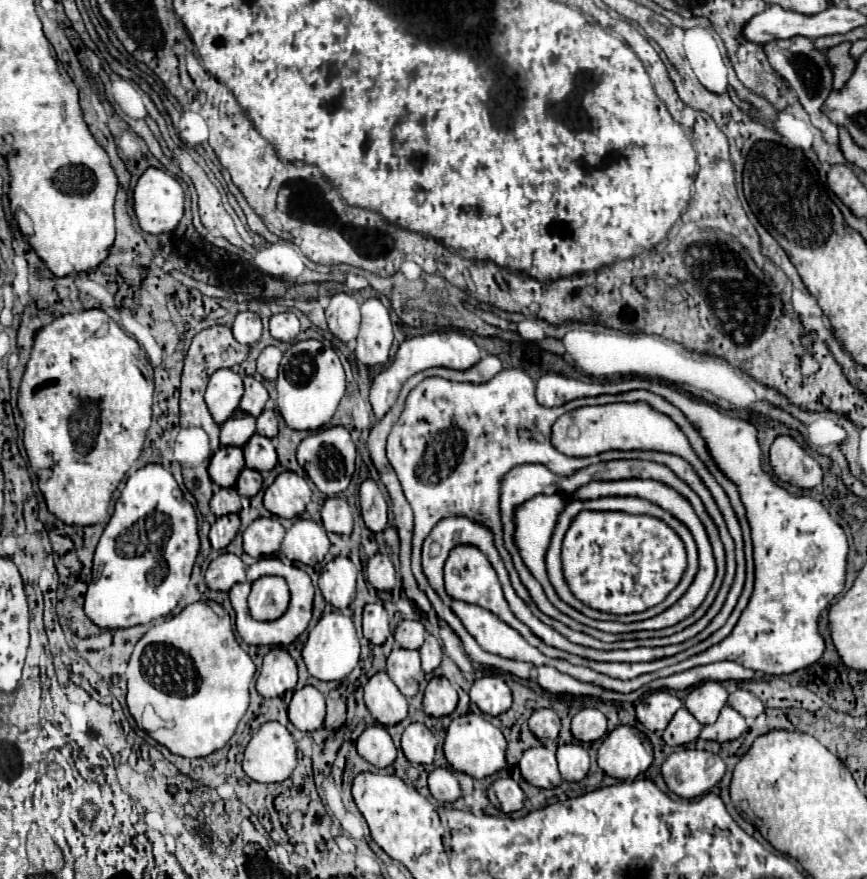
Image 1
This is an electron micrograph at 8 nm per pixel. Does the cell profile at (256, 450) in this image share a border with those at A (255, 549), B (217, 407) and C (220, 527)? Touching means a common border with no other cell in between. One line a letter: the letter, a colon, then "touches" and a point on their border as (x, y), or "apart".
A: apart
B: apart
C: apart

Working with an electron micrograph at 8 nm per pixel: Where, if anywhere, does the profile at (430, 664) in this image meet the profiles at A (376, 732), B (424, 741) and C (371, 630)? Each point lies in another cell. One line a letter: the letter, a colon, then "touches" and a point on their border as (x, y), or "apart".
A: apart
B: apart
C: apart

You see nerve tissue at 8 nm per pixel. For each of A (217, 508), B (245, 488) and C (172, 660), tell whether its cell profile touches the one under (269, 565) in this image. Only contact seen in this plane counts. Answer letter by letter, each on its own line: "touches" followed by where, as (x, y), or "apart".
A: apart
B: apart
C: touches (237, 634)

